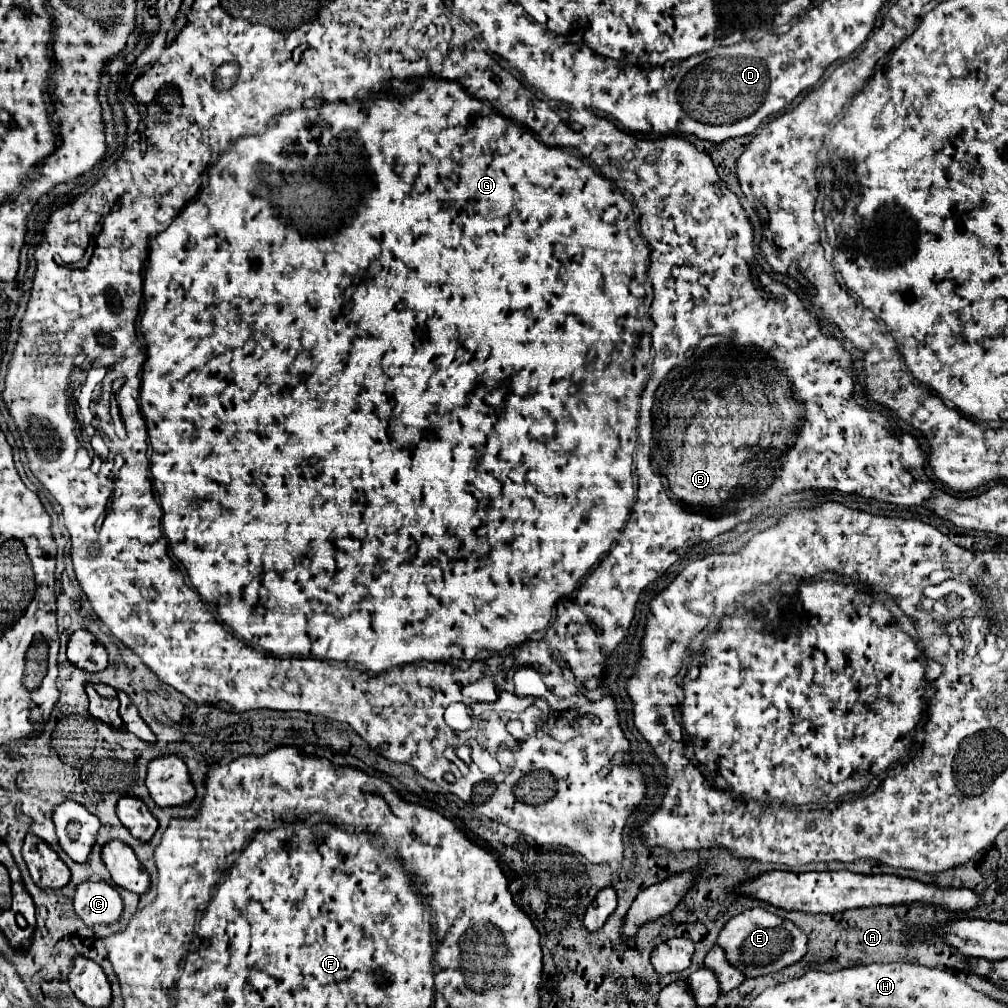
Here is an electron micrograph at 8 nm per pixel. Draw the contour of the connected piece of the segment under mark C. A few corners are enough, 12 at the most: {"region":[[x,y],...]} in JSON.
{"region":[[105,881],[77,887],[73,907],[87,927],[119,921],[123,901]]}

